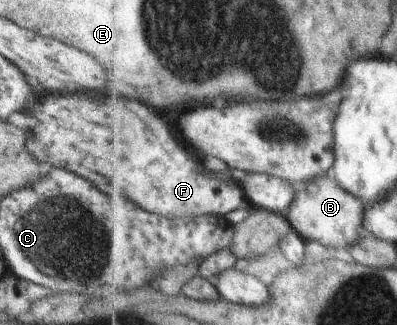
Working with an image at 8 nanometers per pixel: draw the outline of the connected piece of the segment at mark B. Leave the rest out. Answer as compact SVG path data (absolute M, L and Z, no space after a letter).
M325 173L323 177L317 177L315 181L309 179L307 185L296 185L297 197L291 203L291 209L286 218L305 241L317 241L325 247L337 247L337 249L349 249L357 245L363 237L365 206L364 202L341 187L337 177L333 173Z

